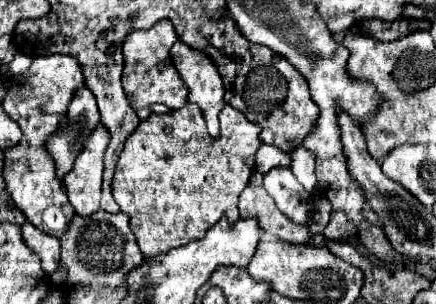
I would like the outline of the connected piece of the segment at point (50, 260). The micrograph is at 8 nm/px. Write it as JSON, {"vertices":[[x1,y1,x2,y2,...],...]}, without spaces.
{"vertices":[[30,222,22,226,22,238,26,246,30,246,42,260,42,268,46,274,52,274,54,268,58,268,60,262,60,240,52,238,48,234,42,234,38,228,34,228]]}

